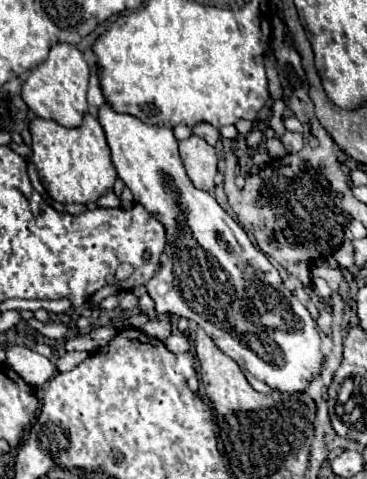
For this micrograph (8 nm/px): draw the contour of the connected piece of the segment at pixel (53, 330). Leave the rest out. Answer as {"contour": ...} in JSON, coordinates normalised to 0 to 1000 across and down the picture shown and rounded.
{"contour":[[[95,664],[76,668],[76,678],[120,701],[153,710],[174,706],[188,689],[188,683],[180,676],[144,670],[134,670],[134,674],[112,674]]]}

